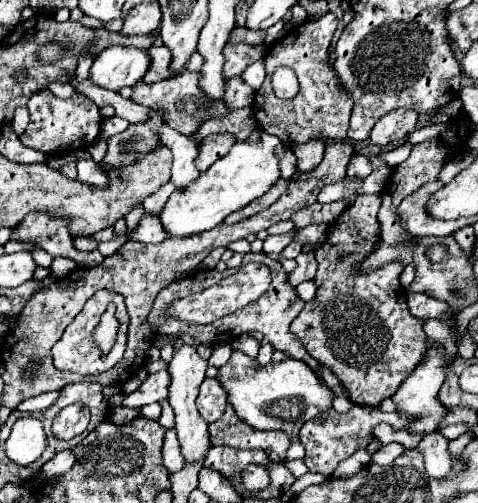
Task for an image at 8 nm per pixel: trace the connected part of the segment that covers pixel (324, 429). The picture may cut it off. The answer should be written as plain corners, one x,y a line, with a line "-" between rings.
354,405
350,411
346,413
336,413
334,409
328,409
322,415
316,415
314,419
310,419
308,423
302,425
300,429
300,441
306,449
306,465
312,473
322,473
326,477
332,477
332,473
336,471
338,463
344,461
346,457
350,457
360,445
368,445
372,435
372,427
378,423
388,423
392,425
392,429
404,429
408,427
412,421
412,417
400,415
398,411
394,413
382,413
380,409
372,409
372,407
358,407

